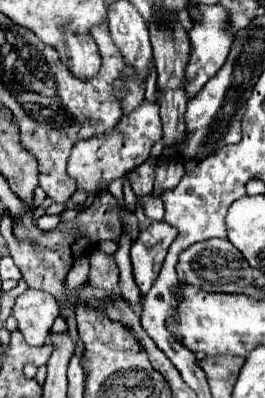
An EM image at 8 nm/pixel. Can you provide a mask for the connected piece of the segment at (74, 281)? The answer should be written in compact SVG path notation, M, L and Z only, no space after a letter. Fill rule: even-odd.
M84 255L82 259L78 259L78 263L74 263L74 269L68 273L66 289L68 289L68 291L76 291L76 289L80 289L82 283L86 283L88 269L90 269L90 255Z

